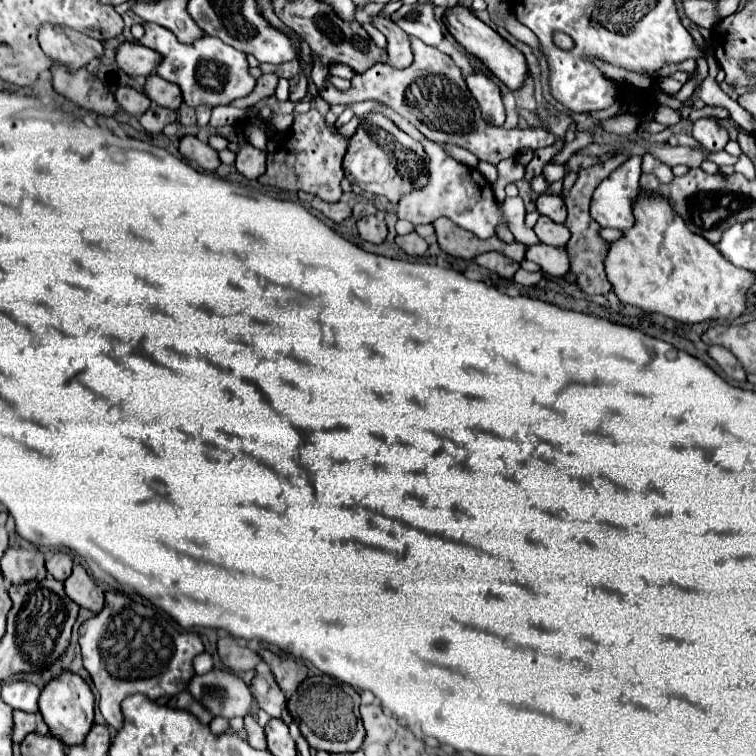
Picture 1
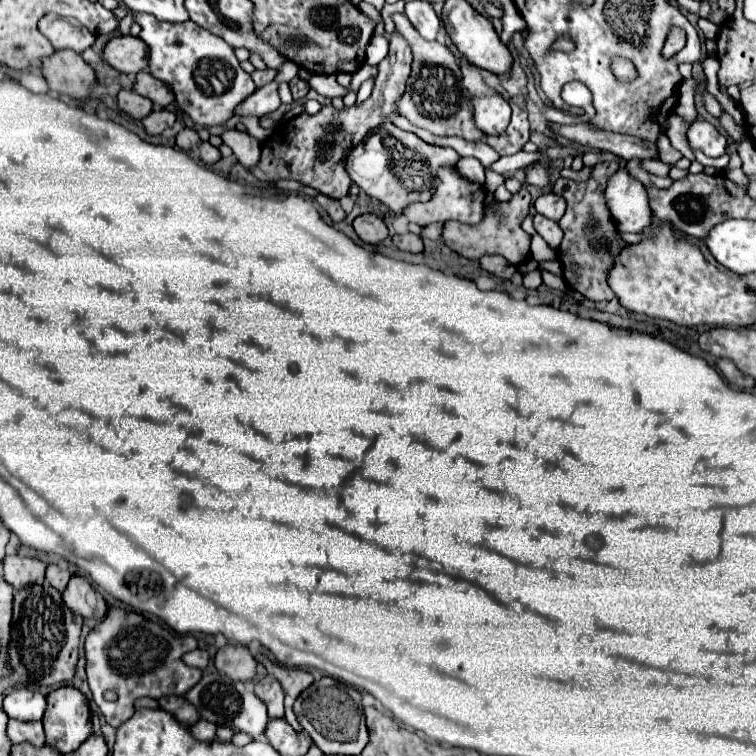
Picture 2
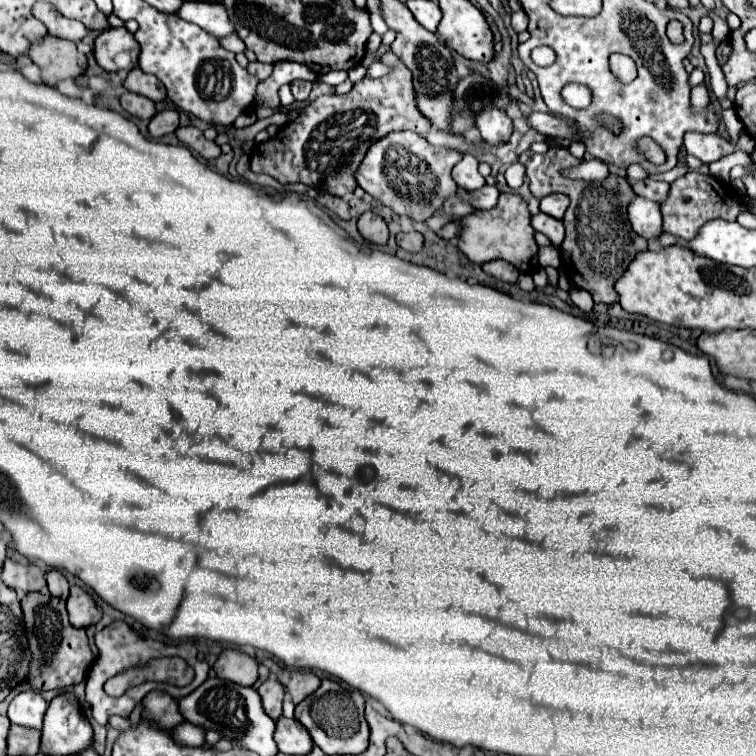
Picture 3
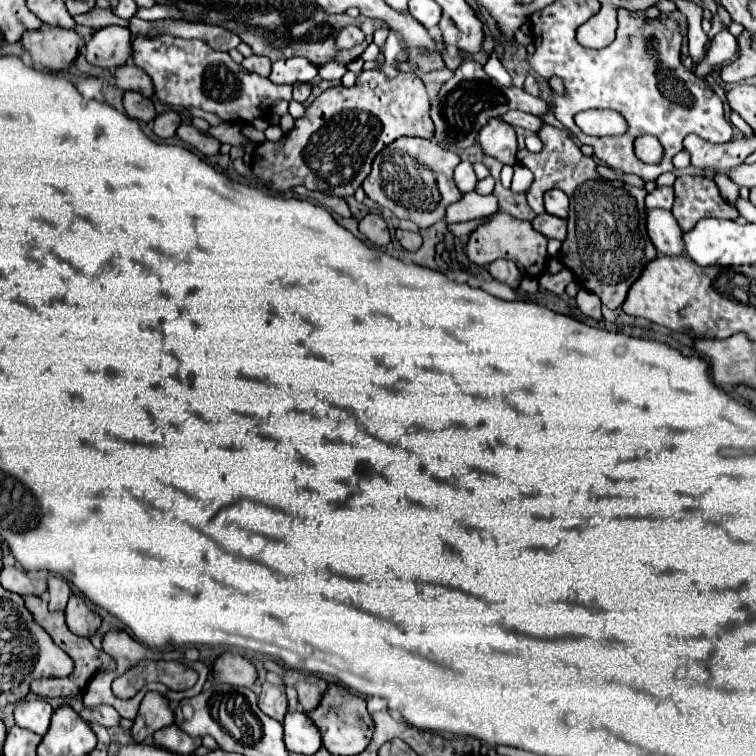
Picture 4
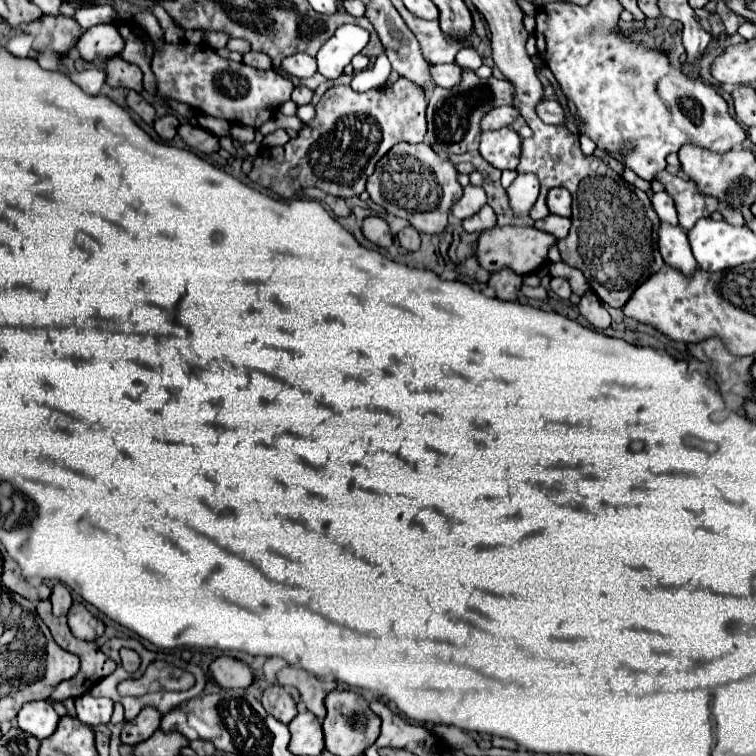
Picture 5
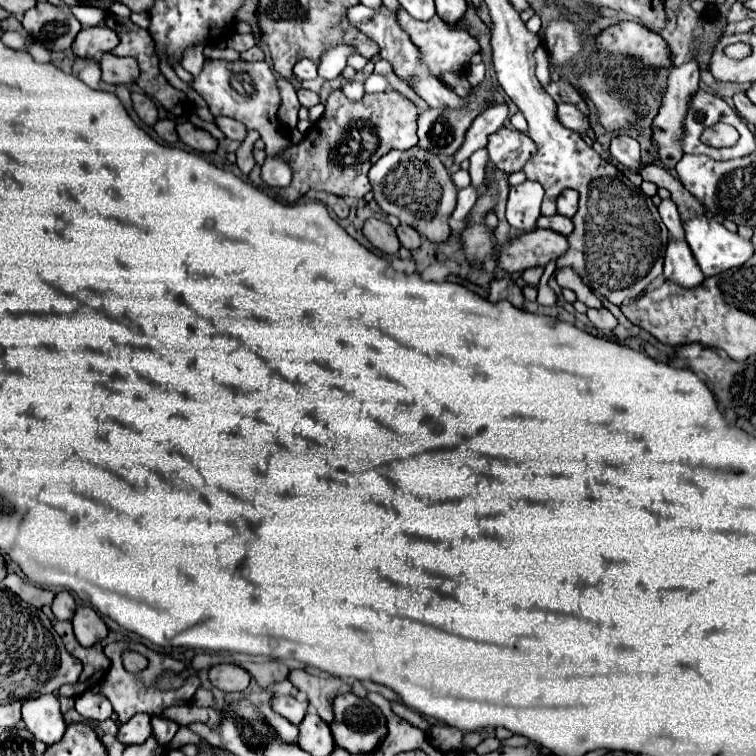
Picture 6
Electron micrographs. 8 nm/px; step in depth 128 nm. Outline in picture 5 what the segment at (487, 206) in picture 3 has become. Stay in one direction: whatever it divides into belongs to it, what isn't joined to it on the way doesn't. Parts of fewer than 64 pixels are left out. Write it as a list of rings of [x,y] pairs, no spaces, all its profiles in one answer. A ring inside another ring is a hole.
[[[468,184],[468,186],[464,188],[464,196],[460,198],[460,202],[454,204],[452,216],[464,220],[464,218],[476,214],[484,204],[486,204],[486,194],[484,194],[484,190],[482,190],[480,186]]]

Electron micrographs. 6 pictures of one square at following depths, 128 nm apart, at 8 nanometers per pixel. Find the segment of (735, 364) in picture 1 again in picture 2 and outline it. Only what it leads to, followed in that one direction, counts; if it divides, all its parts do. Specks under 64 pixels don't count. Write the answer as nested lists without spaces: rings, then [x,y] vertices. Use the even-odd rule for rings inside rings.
[[[720,358],[718,362],[716,362],[716,366],[720,368],[720,372],[724,374],[724,378],[732,384],[732,386],[738,386],[738,388],[748,388],[748,380],[746,380],[746,376],[730,362],[730,360],[724,360],[724,358]]]

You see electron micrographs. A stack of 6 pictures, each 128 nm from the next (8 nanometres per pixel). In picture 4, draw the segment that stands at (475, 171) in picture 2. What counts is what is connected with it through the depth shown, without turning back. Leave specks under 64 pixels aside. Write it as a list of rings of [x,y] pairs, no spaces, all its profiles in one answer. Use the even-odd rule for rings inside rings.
[[[460,162],[454,170],[454,180],[456,180],[456,186],[460,192],[470,192],[470,190],[474,190],[478,178],[476,178],[470,162]]]

